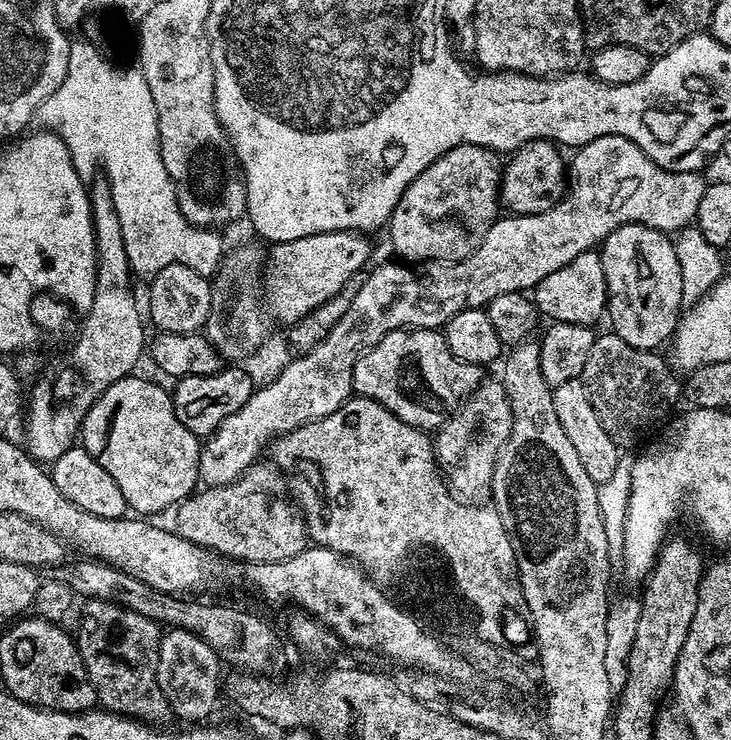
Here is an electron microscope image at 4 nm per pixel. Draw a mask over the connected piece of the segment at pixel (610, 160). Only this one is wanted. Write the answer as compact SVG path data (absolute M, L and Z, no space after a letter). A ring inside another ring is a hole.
M621 136L594 138L589 144L581 144L573 156L576 157L570 160L570 183L559 202L548 212L532 216L501 215L492 223L478 247L464 260L380 264L368 277L365 275L358 294L354 294L354 302L350 302L350 310L338 318L334 330L330 330L330 334L326 334L326 338L314 346L314 350L292 358L296 360L290 361L265 388L257 387L250 402L246 402L242 410L230 414L230 418L222 421L220 427L207 437L200 454L199 483L204 488L217 488L234 482L261 459L260 451L263 448L265 451L273 438L326 418L326 414L334 414L334 410L342 407L353 395L352 371L358 358L370 351L386 334L402 328L440 330L450 318L454 318L454 314L467 308L484 308L491 300L498 298L498 294L527 293L535 289L546 274L562 270L562 266L566 266L566 262L574 262L578 254L593 251L623 224L645 224L660 232L676 234L695 221L698 202L702 202L706 187L706 180L703 180L700 172L666 170L655 164L634 142Z

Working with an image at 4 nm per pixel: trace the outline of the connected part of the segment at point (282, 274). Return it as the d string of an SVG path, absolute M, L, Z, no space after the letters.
M319 232L306 238L273 243L262 276L262 296L270 312L272 307L273 314L284 326L291 326L322 306L322 302L334 298L367 262L372 250L368 239L359 232Z

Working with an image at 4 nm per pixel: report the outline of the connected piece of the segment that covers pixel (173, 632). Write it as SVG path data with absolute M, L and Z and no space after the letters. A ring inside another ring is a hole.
M169 629L160 639L158 684L170 702L173 715L186 724L203 723L216 708L222 686L219 653L198 635L184 629Z

